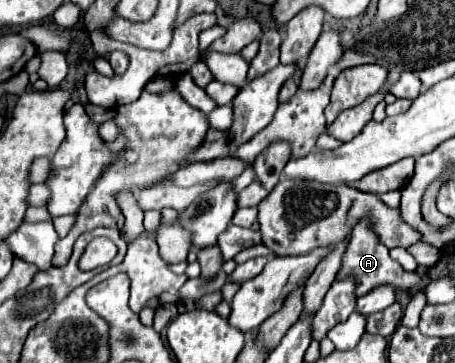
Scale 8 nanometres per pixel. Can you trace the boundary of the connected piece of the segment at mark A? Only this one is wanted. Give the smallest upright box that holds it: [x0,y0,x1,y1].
[335,228,421,298]

